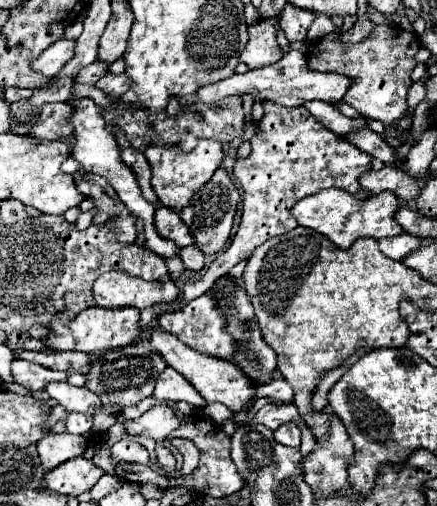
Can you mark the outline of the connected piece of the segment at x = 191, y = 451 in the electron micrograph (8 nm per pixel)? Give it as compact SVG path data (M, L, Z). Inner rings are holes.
M182 438L171 439L171 444L184 458L184 468L180 468L180 475L190 474L198 466L198 458L200 458L198 448L190 440Z

